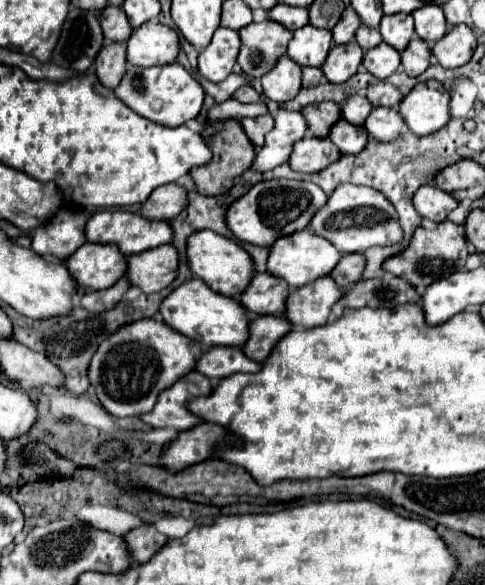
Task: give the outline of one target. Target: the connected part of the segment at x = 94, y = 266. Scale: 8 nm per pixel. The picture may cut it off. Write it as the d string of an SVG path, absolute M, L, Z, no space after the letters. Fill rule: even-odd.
M86 243L66 261L66 267L78 281L80 289L106 289L124 277L126 255L112 243Z

